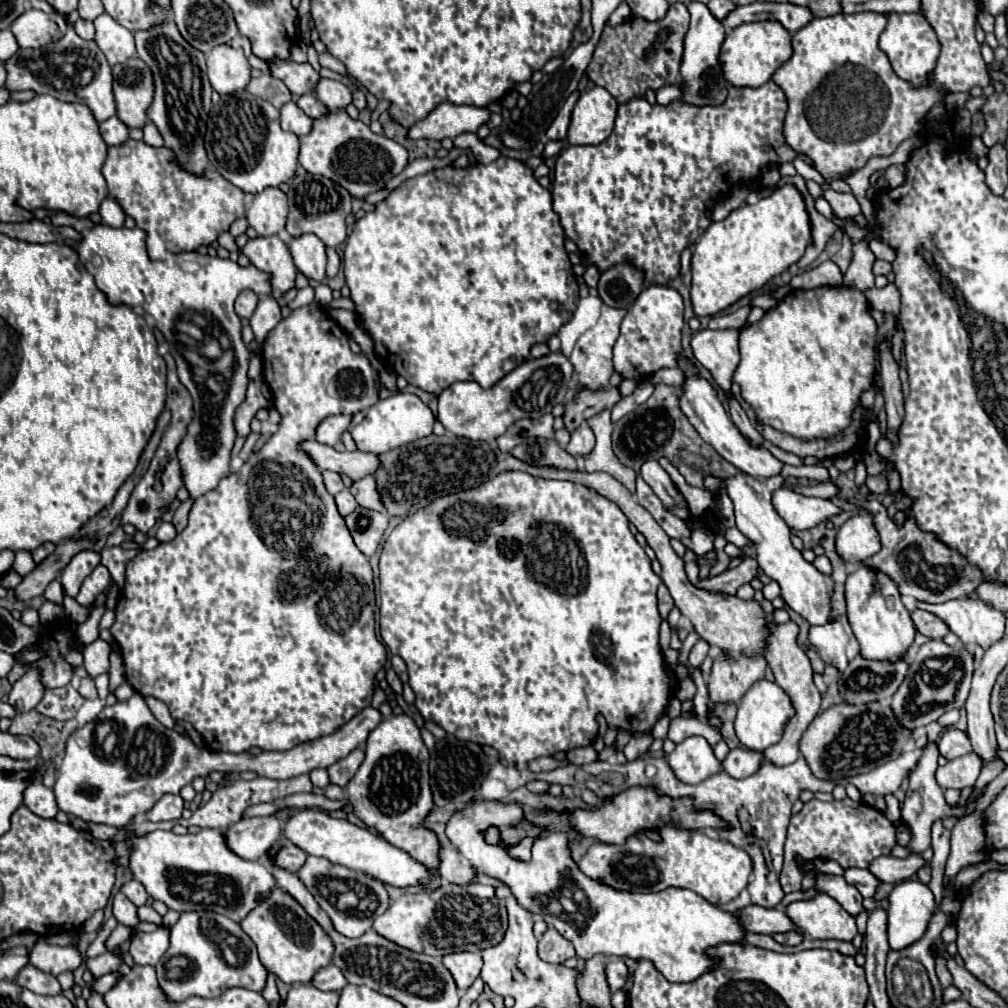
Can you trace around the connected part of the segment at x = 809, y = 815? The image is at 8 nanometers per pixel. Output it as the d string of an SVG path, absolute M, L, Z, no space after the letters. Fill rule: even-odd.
M850 798L844 800L832 800L832 802L820 802L810 800L804 804L804 808L792 816L788 826L788 838L784 848L784 868L780 874L782 890L794 892L800 890L800 882L804 878L800 862L812 862L816 858L826 858L838 862L842 868L868 868L874 858L888 856L892 848L896 846L896 828L894 824L876 808L854 802Z

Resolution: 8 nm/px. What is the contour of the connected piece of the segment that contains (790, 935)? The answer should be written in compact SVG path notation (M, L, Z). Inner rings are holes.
M786 932L786 934L772 934L772 938L784 946L798 946L802 942L800 932Z

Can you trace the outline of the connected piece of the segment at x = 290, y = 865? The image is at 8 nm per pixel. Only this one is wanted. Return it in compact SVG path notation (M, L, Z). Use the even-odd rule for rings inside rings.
M286 842L284 848L278 848L276 852L272 852L274 864L278 864L290 872L298 872L306 864L306 858L308 858L308 854L304 850L298 850L298 846L294 846L292 842Z

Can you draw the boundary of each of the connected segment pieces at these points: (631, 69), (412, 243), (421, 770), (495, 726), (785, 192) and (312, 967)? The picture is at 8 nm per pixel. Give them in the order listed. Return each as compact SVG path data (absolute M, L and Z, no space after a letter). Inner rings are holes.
M680 2L672 4L666 18L658 22L646 22L640 18L628 18L616 28L604 26L604 32L596 44L592 62L588 64L588 78L608 90L618 104L624 104L636 96L644 96L648 88L658 90L666 84L676 84L682 64L682 42L686 38L690 14Z
M500 156L490 164L472 164L466 168L456 168L452 164L444 168L434 168L422 176L408 178L398 188L394 188L382 202L374 206L370 214L360 218L354 224L352 234L348 236L348 254L344 248L344 276L346 286L350 288L350 298L356 304L356 314L362 328L374 340L374 350L380 358L392 364L394 374L404 376L408 384L418 386L430 394L442 394L446 386L462 380L478 382L482 388L494 386L500 382L514 366L520 366L530 358L530 348L534 344L546 344L558 330L572 320L578 304L578 282L572 272L570 258L564 250L564 230L558 222L558 214L552 208L550 190L542 188L534 178L534 170L528 168L522 160Z
M400 714L386 718L370 732L366 742L366 758L356 776L348 782L348 800L354 806L354 814L364 820L366 826L376 828L390 844L408 852L430 870L436 870L436 834L420 828L424 816L434 808L428 774L428 750L420 738L416 722L410 716Z
M502 472L498 474L494 480L488 480L486 484L472 488L472 490L464 490L458 494L448 494L442 498L436 498L434 502L430 502L428 506L420 508L418 512L414 512L412 516L404 518L388 536L388 540L382 546L382 554L380 554L380 636L384 640L384 644L390 648L392 654L400 656L406 666L408 666L408 676L410 676L410 686L416 694L416 708L418 712L424 716L424 720L432 720L438 726L442 726L448 734L462 738L462 740L470 740L482 746L492 746L494 750L498 750L508 762L514 764L528 764L540 756L554 756L556 752L568 752L572 748L580 748L580 746L588 746L594 742L596 734L598 734L598 720L596 716L602 714L608 722L610 728L620 728L620 730L628 730L628 732L650 732L650 728L654 726L654 722L666 712L668 700L672 698L672 688L674 688L674 678L672 674L664 668L664 660L662 660L662 652L658 646L658 628L660 628L660 614L658 614L658 606L656 606L656 588L660 586L660 578L652 572L650 560L644 552L644 548L636 542L636 538L630 532L630 524L628 518L620 512L620 508L602 498L600 494L596 494L594 490L582 486L582 484L574 484L574 482L560 482L560 480L540 480L534 478L526 472Z
M786 184L774 190L768 198L758 200L756 204L744 204L738 210L730 212L728 218L712 222L706 232L696 240L692 252L692 306L696 316L714 316L724 308L732 306L746 294L762 290L772 278L780 276L788 266L796 264L810 242L810 222L804 208L800 192Z
M276 888L268 900L252 910L240 922L240 926L256 944L266 970L280 978L284 984L310 984L318 970L332 964L334 942L330 940L326 930L322 930L322 926L318 926L318 922L280 888Z

